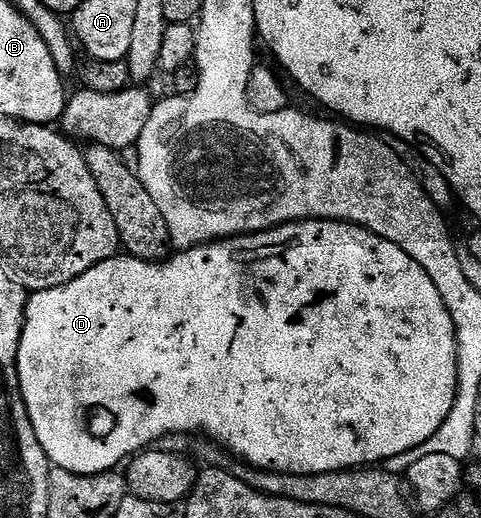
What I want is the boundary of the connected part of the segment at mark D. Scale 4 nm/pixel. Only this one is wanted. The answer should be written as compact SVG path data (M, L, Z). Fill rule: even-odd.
M298 220L298 221L296 221L296 223L295 223L295 224L281 224L281 225L280 225L280 226L276 226L276 227L275 227L275 228L269 228L269 229L268 229L268 230L264 230L264 231L263 231L263 232L250 232L250 233L248 233L248 235L246 235L246 236L227 236L227 237L226 237L226 239L224 239L224 240L214 240L214 241L213 241L213 242L211 242L211 243L210 243L210 244L201 244L201 245L200 245L200 246L198 246L198 247L196 247L196 248L183 248L183 249L181 249L181 250L178 250L178 251L175 251L175 252L174 252L174 253L173 253L173 255L171 255L171 256L170 256L170 257L169 257L169 258L167 258L167 259L165 259L165 260L159 260L159 261L156 261L156 260L141 260L141 259L140 259L140 258L136 258L136 257L135 257L135 256L132 256L132 255L129 255L129 254L119 254L119 255L116 255L116 256L113 256L113 257L112 257L112 258L111 258L111 260L105 260L105 261L104 261L104 262L100 262L100 263L99 263L99 264L97 264L97 265L96 265L96 266L92 266L92 270L88 270L88 271L87 271L87 272L85 272L85 273L84 273L84 274L80 274L80 278L76 278L76 279L75 279L75 280L73 280L73 281L72 281L72 282L68 282L68 283L67 283L67 284L65 284L65 285L64 285L64 286L56 286L56 287L55 287L55 288L53 288L53 289L52 289L52 290L44 290L44 291L43 291L43 292L36 292L36 293L33 293L33 295L31 295L31 296L30 296L30 297L29 297L29 299L27 299L27 301L26 301L26 325L25 325L25 326L24 326L24 330L23 330L23 331L22 331L22 341L21 341L21 342L20 342L20 350L19 350L19 351L18 351L18 377L19 377L19 378L20 378L20 388L21 388L21 390L22 390L22 397L23 397L23 398L24 398L24 402L25 402L25 403L26 403L26 409L27 409L27 410L28 410L28 418L29 418L29 419L30 419L30 421L31 421L31 422L32 422L32 426L33 426L33 427L34 427L34 429L35 429L35 430L36 430L36 438L37 438L37 439L38 439L38 441L39 441L39 442L40 442L40 446L44 446L44 454L45 454L45 455L46 455L46 456L47 456L47 458L49 458L49 459L50 459L50 463L51 463L51 465L53 465L53 467L56 467L56 468L63 468L63 469L64 469L64 470L68 470L68 471L69 471L69 472L71 472L71 473L72 473L72 474L80 474L80 475L81 475L81 476L95 476L95 475L96 475L96 474L100 474L100 473L101 473L101 472L112 472L112 471L115 471L115 469L117 469L117 468L118 468L118 467L119 467L119 465L118 465L118 463L120 463L120 462L121 462L121 460L122 460L122 459L124 459L124 460L123 460L123 461L125 461L125 460L126 460L126 459L127 459L127 458L133 458L133 457L135 457L135 456L137 456L137 455L139 455L139 454L141 454L141 453L143 453L143 452L145 452L145 451L147 451L147 449L149 449L149 448L150 448L150 447L151 447L151 446L154 446L154 445L157 445L157 444L154 444L154 443L156 443L156 442L157 442L157 440L162 440L162 439L164 439L164 438L165 438L165 436L178 436L178 435L180 435L180 434L181 434L181 432L202 432L202 433L198 433L198 434L201 434L201 435L202 435L202 436L203 436L203 437L206 437L206 438L209 438L209 439L210 439L210 440L211 440L211 441L213 441L213 443L215 443L215 444L217 444L217 445L219 445L219 446L221 446L221 447L222 447L222 448L223 448L223 449L225 449L225 451L227 451L227 452L229 452L229 453L230 453L230 455L231 455L231 457L234 457L234 458L237 458L237 459L238 459L238 460L239 460L239 461L241 461L241 463L243 463L243 464L248 464L248 465L250 465L250 467L251 467L251 468L261 468L261 469L263 469L263 470L269 470L269 471L271 471L271 472L287 472L287 473L288 473L288 474L306 474L306 475L308 475L308 476L315 476L315 475L316 475L316 474L328 474L328 473L329 473L329 472L344 472L344 471L347 471L347 470L362 470L362 469L365 469L365 468L366 468L366 467L367 467L367 466L378 466L378 465L381 465L381 464L382 464L382 463L383 463L383 462L382 462L382 461L381 461L381 460L394 460L394 459L396 459L396 458L397 458L397 456L402 456L402 455L404 455L404 454L405 454L405 452L410 452L410 451L412 451L412 450L413 450L413 448L414 448L414 451L415 451L415 450L418 450L418 449L421 449L421 447L422 447L422 444L423 444L423 443L424 443L424 442L428 442L428 441L429 441L429 440L431 440L431 438L432 438L432 437L434 437L434 435L436 435L436 433L438 433L438 431L439 431L439 430L440 430L440 426L441 426L441 425L442 425L442 424L443 424L443 422L445 422L445 421L446 421L446 419L447 419L447 418L448 418L448 414L449 414L449 413L450 413L450 411L451 411L451 410L452 410L452 408L453 408L453 406L454 406L454 399L455 399L455 398L456 398L456 396L457 396L457 394L458 394L458 332L457 332L457 330L455 330L455 329L454 329L454 323L453 323L453 322L452 322L452 314L451 314L451 313L450 313L450 311L449 311L449 310L448 310L448 306L444 306L444 298L440 298L440 290L436 290L436 282L432 282L432 278L428 278L428 274L424 274L424 266L420 266L420 262L416 262L416 261L415 261L415 260L413 260L413 259L412 259L412 258L408 258L408 254L404 254L404 250L400 250L400 246L396 246L396 245L395 245L395 244L393 244L393 243L392 243L392 242L388 242L388 241L387 241L387 240L385 240L385 239L384 239L384 238L380 238L380 237L379 237L379 236L377 236L377 235L376 235L376 234L372 234L372 233L371 233L371 232L370 232L370 231L369 231L369 230L368 230L368 229L366 229L366 228L361 228L361 227L360 227L360 226L356 226L356 225L355 225L355 224L345 224L345 222L343 222L343 220Z

